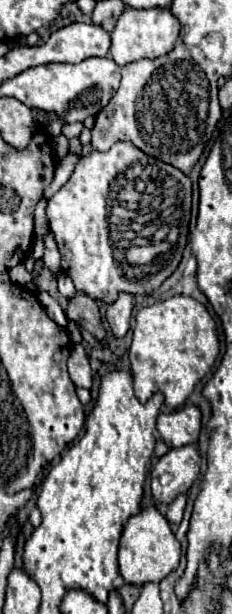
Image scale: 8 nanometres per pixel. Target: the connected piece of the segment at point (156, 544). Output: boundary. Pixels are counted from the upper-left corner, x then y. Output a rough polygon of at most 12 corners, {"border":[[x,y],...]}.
{"border":[[149,506],[119,544],[127,584],[161,582],[179,566],[169,522]]}

